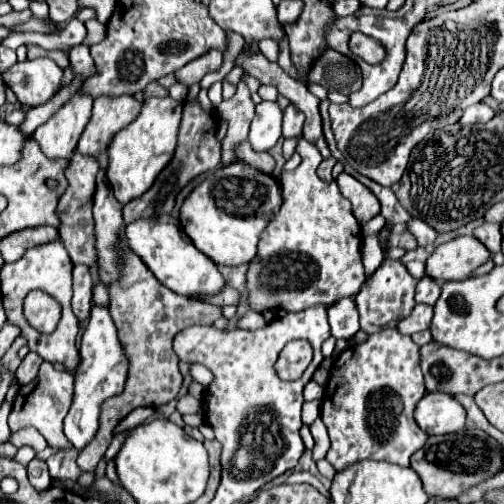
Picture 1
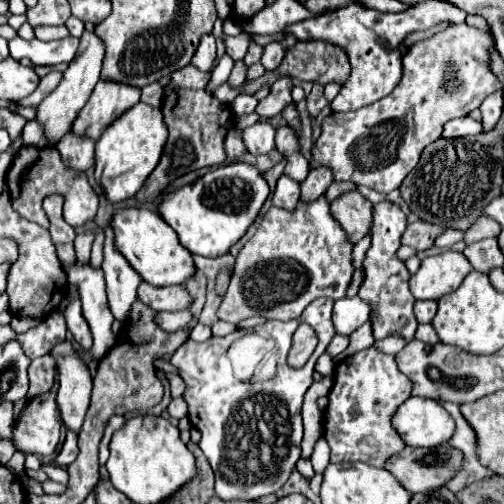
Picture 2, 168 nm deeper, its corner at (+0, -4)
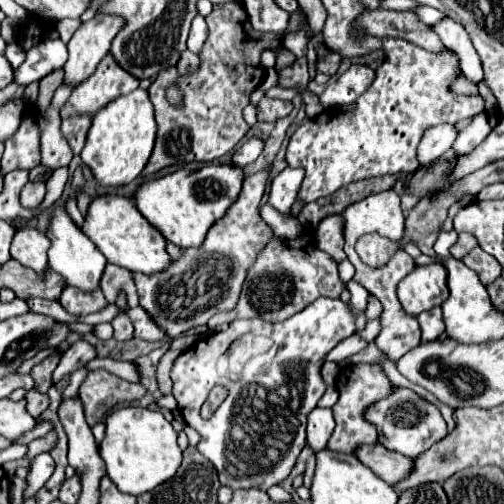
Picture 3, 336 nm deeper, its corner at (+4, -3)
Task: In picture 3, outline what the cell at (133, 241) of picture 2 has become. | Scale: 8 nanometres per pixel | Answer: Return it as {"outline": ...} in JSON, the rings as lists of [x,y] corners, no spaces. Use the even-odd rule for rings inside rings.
{"outline":[[[100,196],[90,202],[86,222],[82,226],[84,234],[98,246],[110,264],[122,266],[130,272],[156,274],[172,264],[166,252],[166,238],[140,214],[136,204],[124,196]]]}

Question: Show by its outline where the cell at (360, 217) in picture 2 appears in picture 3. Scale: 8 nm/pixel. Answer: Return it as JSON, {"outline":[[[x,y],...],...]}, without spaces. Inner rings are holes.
{"outline":[[[332,214],[320,222],[316,228],[316,244],[320,250],[328,252],[336,262],[342,262],[346,258],[344,254],[344,218],[340,214]]]}

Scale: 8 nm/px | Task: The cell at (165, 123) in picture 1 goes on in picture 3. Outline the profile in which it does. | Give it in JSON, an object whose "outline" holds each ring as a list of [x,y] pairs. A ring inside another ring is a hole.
{"outline":[[[138,88],[98,110],[98,114],[92,118],[88,140],[80,158],[92,170],[100,186],[124,186],[144,170],[154,148],[154,138],[156,138],[154,108],[148,98],[148,92]]]}

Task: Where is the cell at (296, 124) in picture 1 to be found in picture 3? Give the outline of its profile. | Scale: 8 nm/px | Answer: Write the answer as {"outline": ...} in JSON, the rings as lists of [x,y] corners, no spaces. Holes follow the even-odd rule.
{"outline":[[[284,168],[270,182],[268,202],[276,210],[280,210],[284,214],[290,214],[290,206],[292,206],[292,202],[298,196],[302,180],[304,180],[304,170],[300,170],[300,168]]]}

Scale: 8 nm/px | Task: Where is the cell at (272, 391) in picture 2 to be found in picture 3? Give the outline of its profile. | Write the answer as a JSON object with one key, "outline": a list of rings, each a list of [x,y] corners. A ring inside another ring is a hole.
{"outline":[[[316,298],[316,302],[310,302],[308,308],[284,322],[264,322],[262,318],[236,320],[236,324],[230,324],[228,330],[204,336],[196,342],[196,348],[188,348],[174,360],[172,394],[186,424],[202,436],[196,448],[214,464],[222,486],[232,490],[268,490],[280,484],[292,472],[298,454],[306,446],[306,416],[316,408],[316,402],[326,390],[320,376],[324,354],[344,338],[352,336],[354,330],[354,318],[342,300]],[[214,386],[226,388],[228,396],[218,410],[204,420],[200,416],[200,408]]]}

